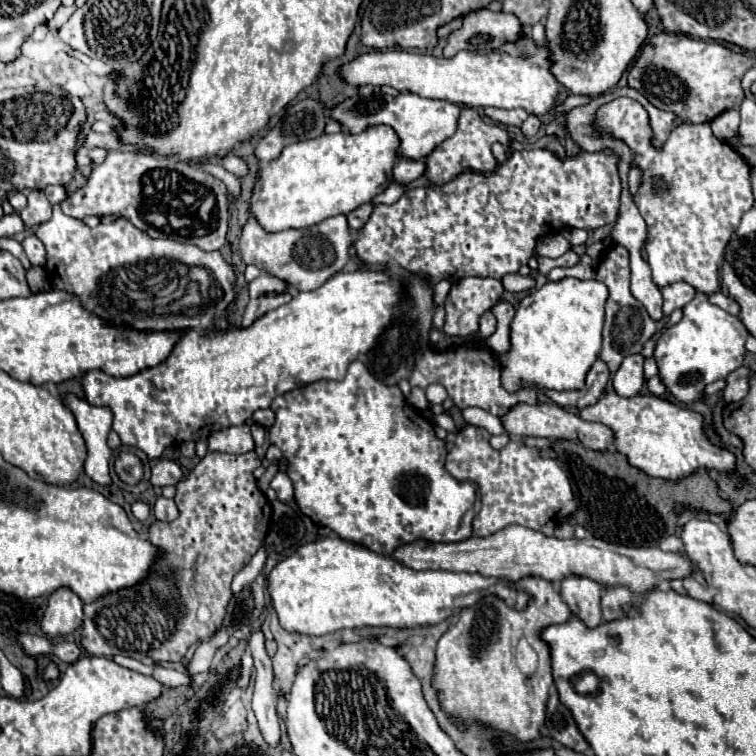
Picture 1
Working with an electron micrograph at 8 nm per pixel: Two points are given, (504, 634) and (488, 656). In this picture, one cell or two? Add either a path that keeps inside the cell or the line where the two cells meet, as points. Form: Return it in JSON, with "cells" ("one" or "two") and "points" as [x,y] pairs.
{"cells":"one","points":[[500,646]]}

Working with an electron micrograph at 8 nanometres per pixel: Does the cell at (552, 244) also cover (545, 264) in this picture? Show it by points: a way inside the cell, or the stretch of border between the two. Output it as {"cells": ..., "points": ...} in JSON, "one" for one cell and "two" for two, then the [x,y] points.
{"cells":"two","points":[[537,256],[550,257],[556,259],[564,255],[567,255]]}

